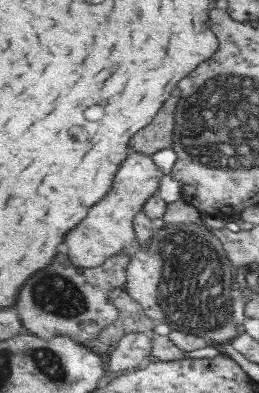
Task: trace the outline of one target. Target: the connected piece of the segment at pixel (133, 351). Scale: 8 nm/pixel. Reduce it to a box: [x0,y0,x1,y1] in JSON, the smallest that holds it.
[109,332,153,373]

